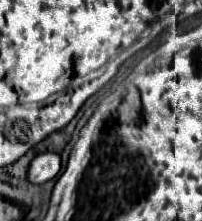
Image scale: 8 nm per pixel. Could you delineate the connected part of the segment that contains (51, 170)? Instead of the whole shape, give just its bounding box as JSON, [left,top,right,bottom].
[27,152,61,184]

